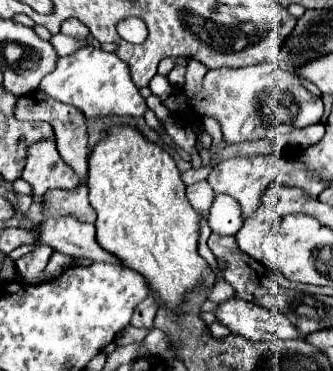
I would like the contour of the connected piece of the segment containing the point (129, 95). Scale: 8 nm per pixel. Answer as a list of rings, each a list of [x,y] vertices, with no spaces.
[[[85,46],[71,56],[59,58],[55,72],[51,72],[41,80],[39,90],[59,102],[79,108],[83,116],[91,120],[99,120],[107,116],[141,118],[145,116],[147,110],[145,100],[141,98],[139,90],[131,82],[127,64],[121,62],[115,54],[103,52],[101,48],[95,46]]]

